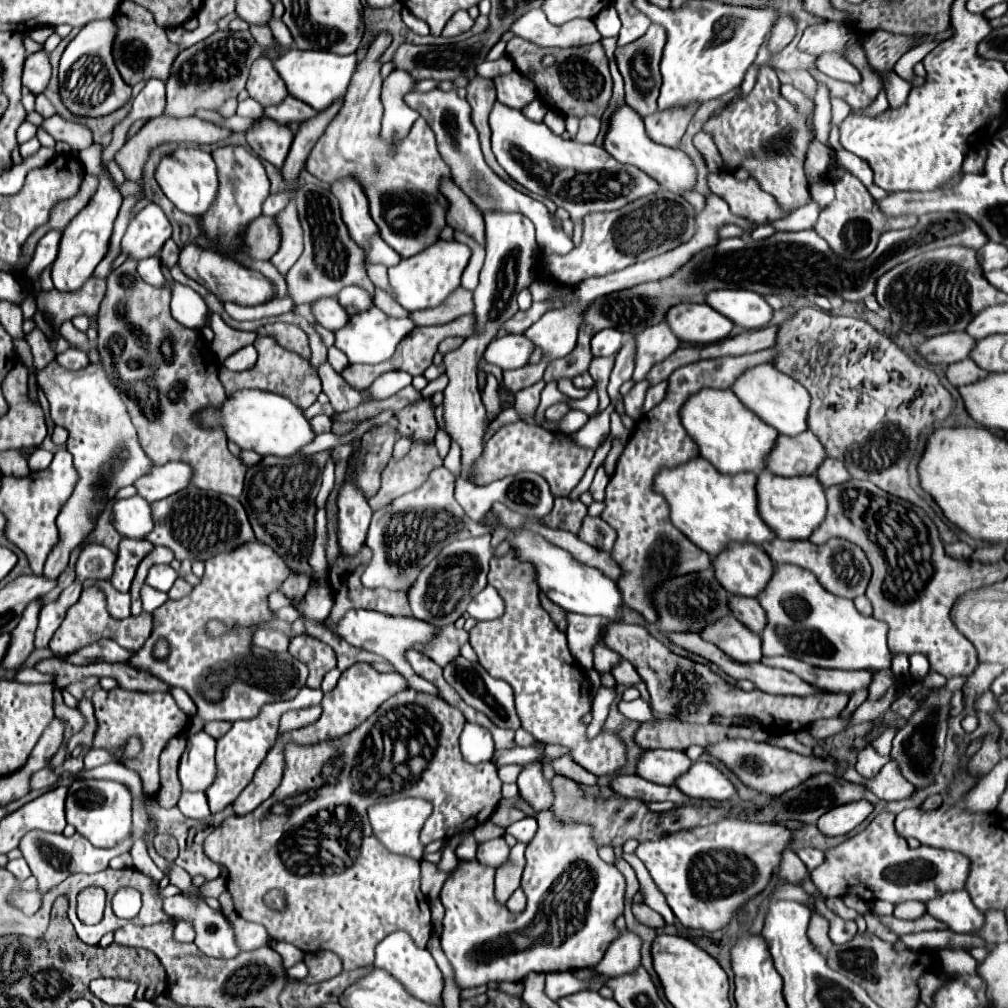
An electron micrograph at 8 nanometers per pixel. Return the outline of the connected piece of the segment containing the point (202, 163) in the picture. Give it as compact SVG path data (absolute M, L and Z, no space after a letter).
M180 147L172 151L168 157L162 157L162 161L156 167L156 181L164 195L184 213L188 215L202 215L208 211L216 197L218 189L218 173L216 173L216 163L210 153L196 149L196 147Z

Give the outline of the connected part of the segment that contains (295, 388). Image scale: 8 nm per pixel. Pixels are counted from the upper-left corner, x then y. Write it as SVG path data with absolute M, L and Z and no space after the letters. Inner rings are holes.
M256 337L254 343L258 351L258 363L250 371L242 373L232 373L226 367L220 367L220 381L230 395L234 389L268 389L272 393L278 393L286 399L290 399L294 405L298 405L301 410L305 410L316 402L318 395L322 392L321 381L316 369L310 367L310 363L296 353L284 351L272 337Z

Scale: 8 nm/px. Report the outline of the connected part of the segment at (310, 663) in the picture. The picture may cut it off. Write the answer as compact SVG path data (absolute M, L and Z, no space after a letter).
M300 635L294 637L290 643L290 655L300 659L302 663L306 663L310 675L306 685L310 689L320 689L322 677L336 667L336 655L332 651L332 647L328 647L326 643L310 637L310 635Z

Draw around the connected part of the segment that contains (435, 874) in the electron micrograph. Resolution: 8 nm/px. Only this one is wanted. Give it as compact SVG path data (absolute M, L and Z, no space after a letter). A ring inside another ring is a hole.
M420 861L420 865L422 865L422 893L430 899L436 899L440 895L444 881L448 879L448 873L440 871L430 861Z

